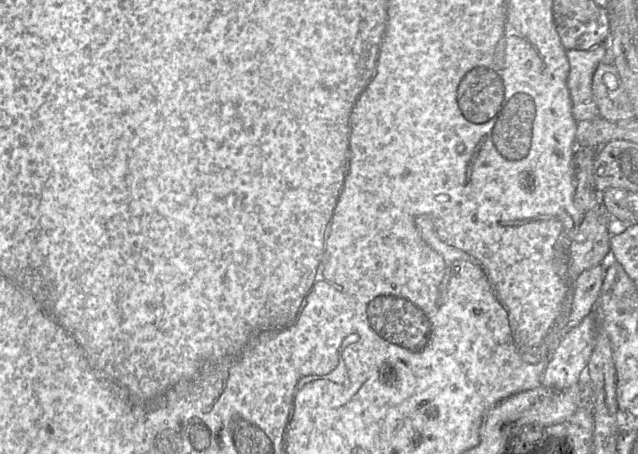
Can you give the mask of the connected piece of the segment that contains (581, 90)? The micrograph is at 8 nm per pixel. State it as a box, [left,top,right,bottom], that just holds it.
[565,43,609,122]

